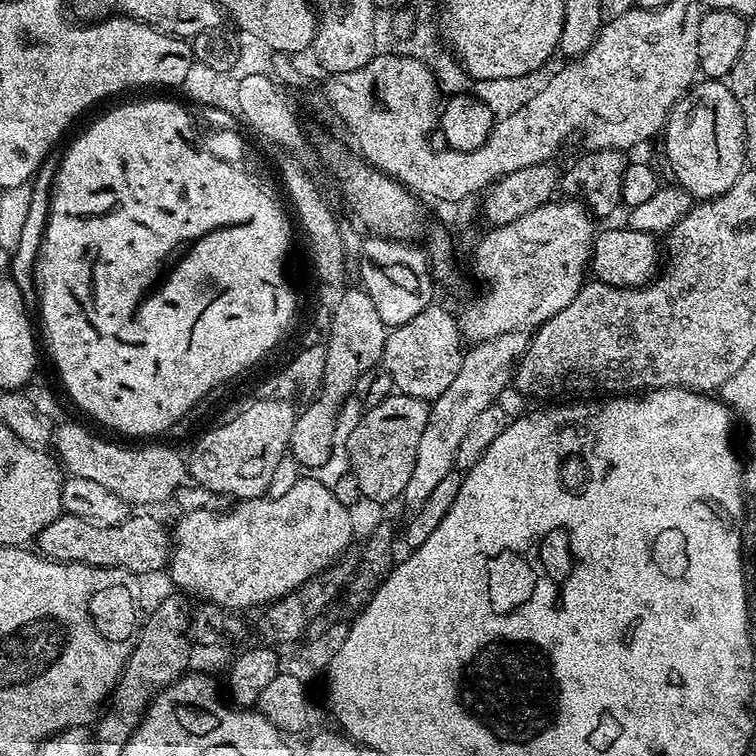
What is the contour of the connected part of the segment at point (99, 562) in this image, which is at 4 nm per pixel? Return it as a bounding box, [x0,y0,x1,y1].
[34,514,173,574]

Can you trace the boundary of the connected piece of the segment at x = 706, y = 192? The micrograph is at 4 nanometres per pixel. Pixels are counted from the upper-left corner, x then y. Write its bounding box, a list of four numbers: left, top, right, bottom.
[662,79,746,201]

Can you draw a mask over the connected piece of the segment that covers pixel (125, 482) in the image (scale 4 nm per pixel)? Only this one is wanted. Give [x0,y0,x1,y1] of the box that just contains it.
[52,422,188,506]

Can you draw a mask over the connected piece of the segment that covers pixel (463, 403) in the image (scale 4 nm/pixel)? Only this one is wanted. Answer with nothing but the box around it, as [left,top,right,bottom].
[400,331,529,517]

